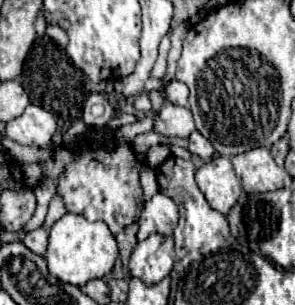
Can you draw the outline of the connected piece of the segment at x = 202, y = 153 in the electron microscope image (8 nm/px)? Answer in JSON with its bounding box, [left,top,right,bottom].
[190,130,214,158]

